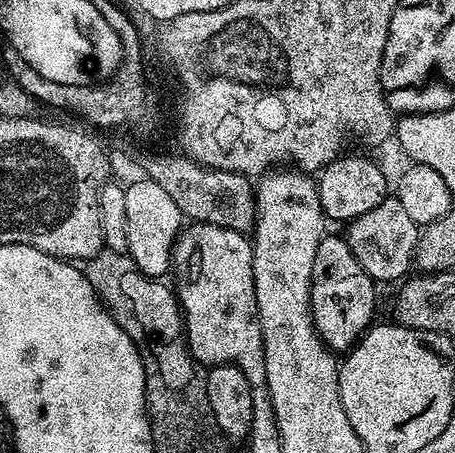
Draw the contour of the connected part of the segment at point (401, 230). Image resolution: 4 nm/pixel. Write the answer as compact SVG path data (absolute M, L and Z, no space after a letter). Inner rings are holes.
M388 197L385 201L381 201L377 209L361 213L361 217L350 220L346 227L345 238L349 249L353 249L353 257L361 261L361 269L365 269L365 273L369 273L371 279L380 284L391 282L394 284L412 270L415 262L415 246L419 240L421 227L413 222L396 197Z

